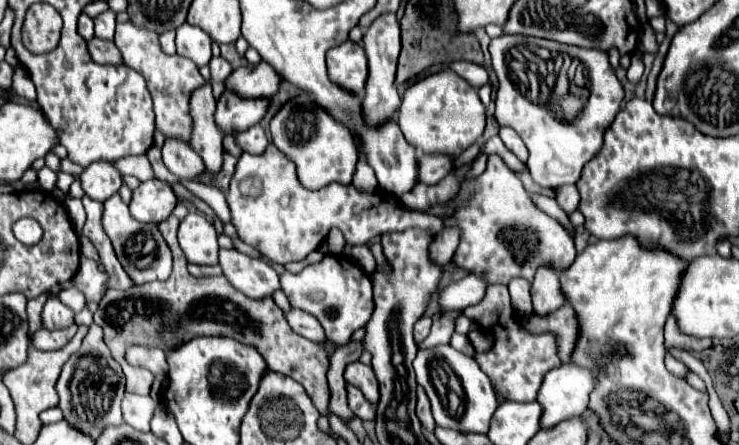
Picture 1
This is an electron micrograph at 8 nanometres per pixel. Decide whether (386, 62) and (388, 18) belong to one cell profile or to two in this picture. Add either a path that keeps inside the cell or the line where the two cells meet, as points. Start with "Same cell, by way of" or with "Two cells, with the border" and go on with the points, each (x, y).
Same cell, by way of (383, 57)

